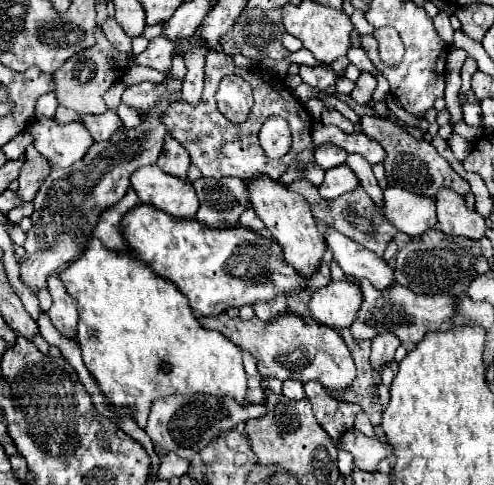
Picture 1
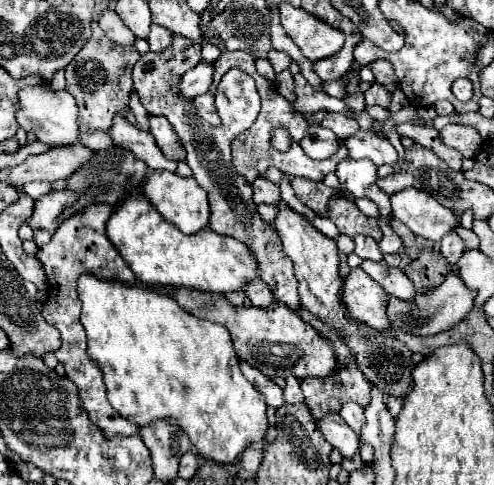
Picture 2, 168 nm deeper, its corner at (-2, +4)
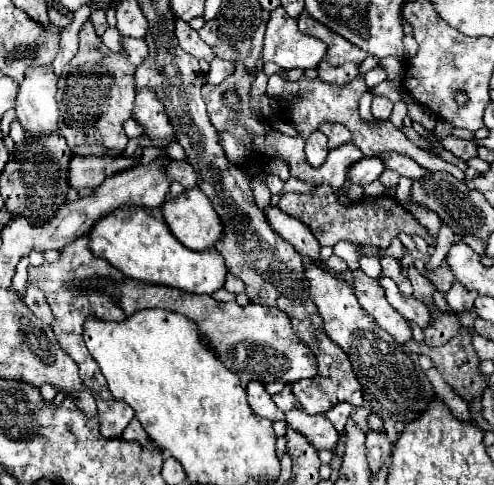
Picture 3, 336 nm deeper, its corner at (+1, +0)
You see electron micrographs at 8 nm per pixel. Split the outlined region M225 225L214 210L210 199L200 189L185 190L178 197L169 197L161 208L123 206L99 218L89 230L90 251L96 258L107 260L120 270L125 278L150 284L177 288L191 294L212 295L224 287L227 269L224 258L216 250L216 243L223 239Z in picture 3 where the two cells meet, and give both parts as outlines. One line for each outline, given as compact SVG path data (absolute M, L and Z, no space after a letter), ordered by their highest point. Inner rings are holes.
M200 189L185 190L176 198L169 197L161 209L172 234L183 246L193 252L203 252L208 248L215 248L216 243L223 239L225 225L222 218L218 216L210 199Z
M116 208L93 224L88 239L92 255L107 260L125 278L199 295L212 295L224 287L227 269L220 252L216 247L193 252L183 246L172 234L161 208Z

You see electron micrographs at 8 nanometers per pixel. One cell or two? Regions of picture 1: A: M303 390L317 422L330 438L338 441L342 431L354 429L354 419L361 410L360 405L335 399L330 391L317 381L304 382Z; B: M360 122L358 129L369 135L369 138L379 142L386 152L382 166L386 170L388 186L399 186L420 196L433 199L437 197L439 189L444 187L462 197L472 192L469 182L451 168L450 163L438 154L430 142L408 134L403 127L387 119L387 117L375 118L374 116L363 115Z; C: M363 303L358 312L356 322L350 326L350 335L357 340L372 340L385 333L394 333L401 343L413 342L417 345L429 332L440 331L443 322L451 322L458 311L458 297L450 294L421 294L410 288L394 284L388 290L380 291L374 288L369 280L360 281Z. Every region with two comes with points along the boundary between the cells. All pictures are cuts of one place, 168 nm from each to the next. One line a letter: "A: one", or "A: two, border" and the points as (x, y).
A: one
B: one
C: one

